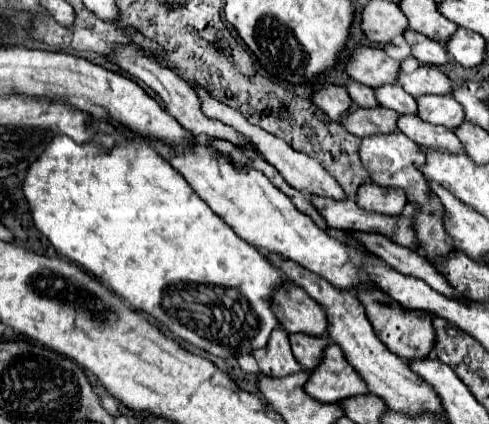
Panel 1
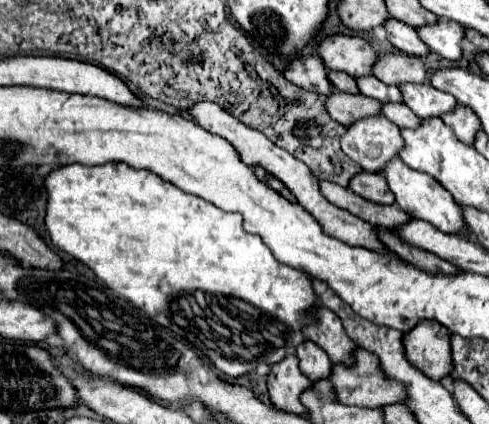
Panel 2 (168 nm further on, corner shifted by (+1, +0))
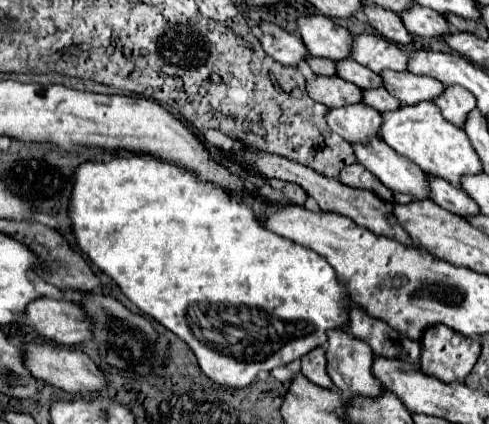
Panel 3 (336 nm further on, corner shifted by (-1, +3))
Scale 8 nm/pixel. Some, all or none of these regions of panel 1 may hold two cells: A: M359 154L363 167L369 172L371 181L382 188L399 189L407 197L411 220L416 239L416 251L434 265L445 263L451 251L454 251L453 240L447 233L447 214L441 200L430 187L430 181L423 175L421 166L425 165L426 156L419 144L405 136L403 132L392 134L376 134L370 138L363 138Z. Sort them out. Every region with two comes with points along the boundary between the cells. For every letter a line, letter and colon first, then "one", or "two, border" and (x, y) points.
A: one

